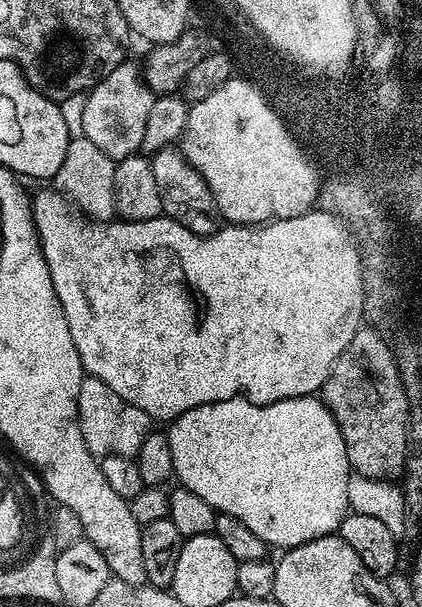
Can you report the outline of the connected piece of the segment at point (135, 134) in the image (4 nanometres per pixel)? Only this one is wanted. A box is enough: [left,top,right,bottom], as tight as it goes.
[83,60,156,162]

